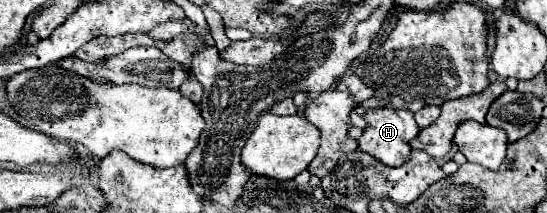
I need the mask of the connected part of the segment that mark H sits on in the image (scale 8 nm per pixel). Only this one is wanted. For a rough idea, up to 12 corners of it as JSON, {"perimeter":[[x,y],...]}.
{"perimeter":[[376,107],[358,149],[390,167],[410,155],[420,131],[408,109]]}

